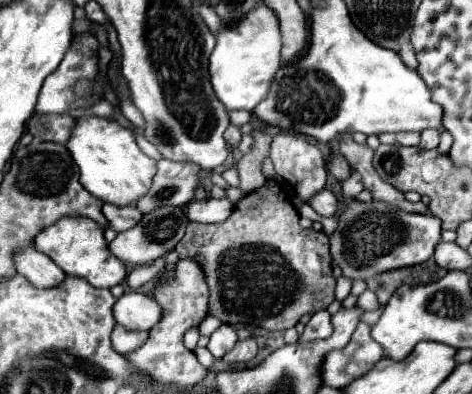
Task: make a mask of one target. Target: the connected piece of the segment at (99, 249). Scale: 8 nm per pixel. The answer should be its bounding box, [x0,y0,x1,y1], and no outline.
[35,215,127,287]

